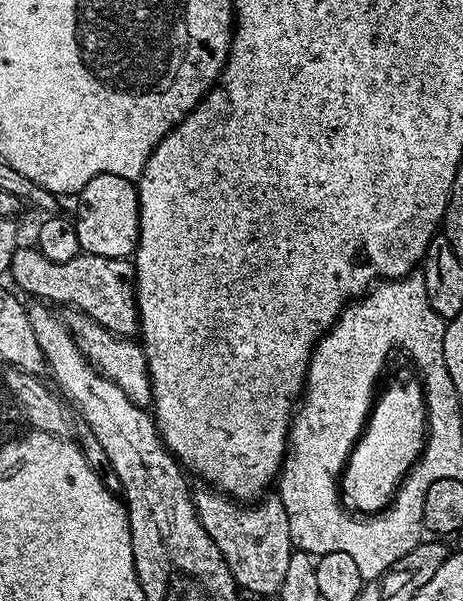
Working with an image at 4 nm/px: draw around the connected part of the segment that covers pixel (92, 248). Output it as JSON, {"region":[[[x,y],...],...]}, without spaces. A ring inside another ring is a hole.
{"region":[[[99,173],[76,196],[76,214],[72,219],[83,253],[111,258],[128,258],[136,251],[140,231],[140,205],[135,183],[113,173]]]}

